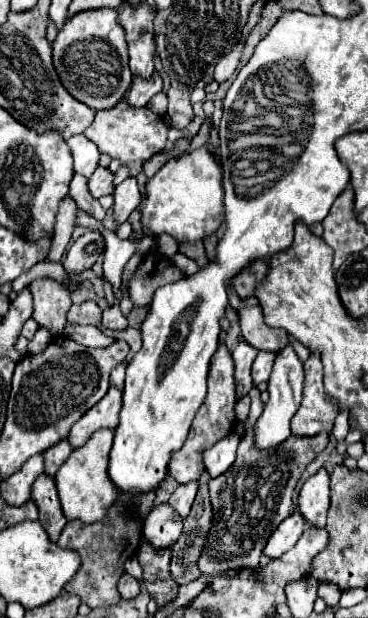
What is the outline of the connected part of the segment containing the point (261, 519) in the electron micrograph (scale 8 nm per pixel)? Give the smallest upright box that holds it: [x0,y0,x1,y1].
[197,387,329,573]

